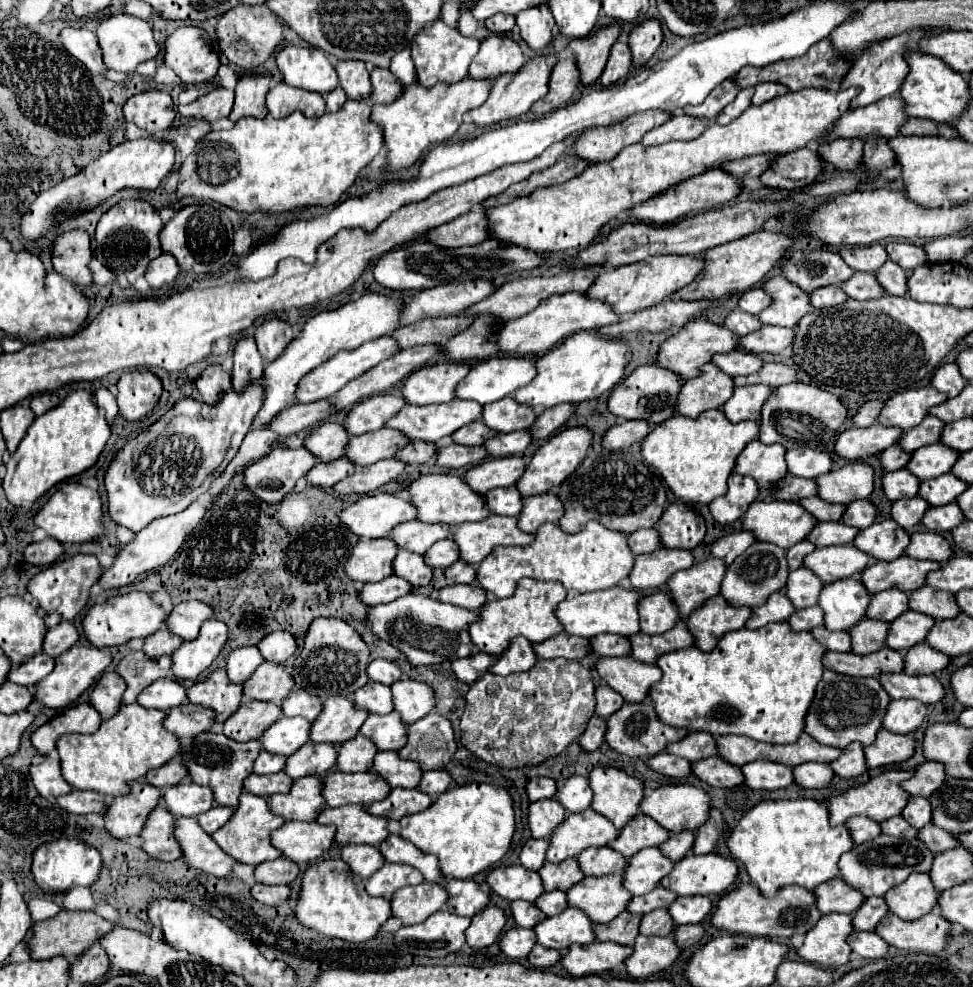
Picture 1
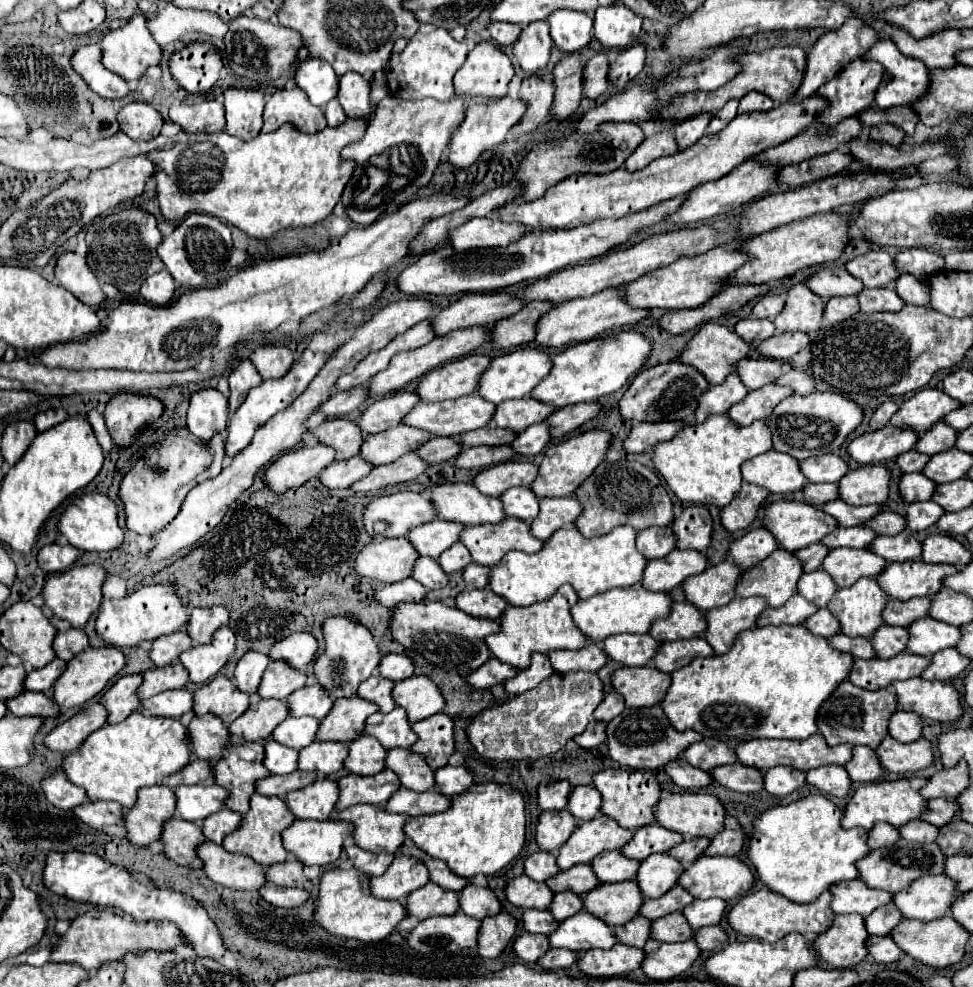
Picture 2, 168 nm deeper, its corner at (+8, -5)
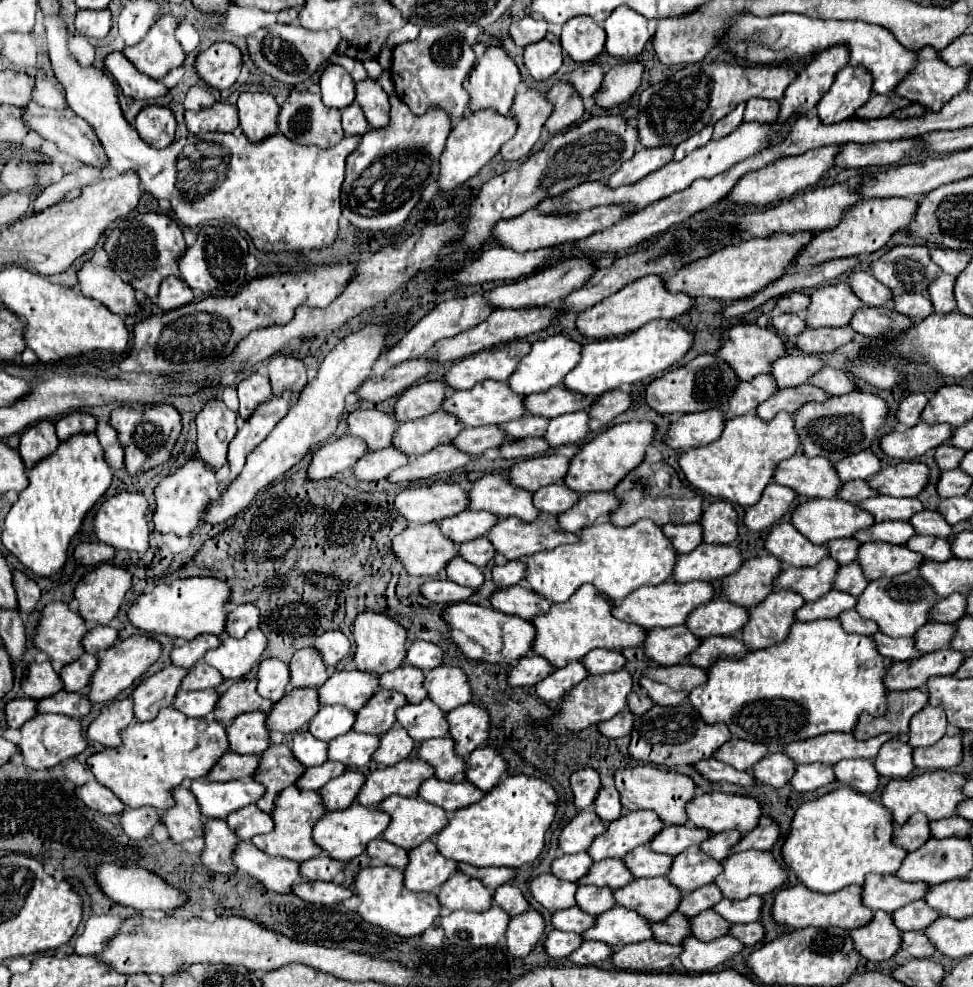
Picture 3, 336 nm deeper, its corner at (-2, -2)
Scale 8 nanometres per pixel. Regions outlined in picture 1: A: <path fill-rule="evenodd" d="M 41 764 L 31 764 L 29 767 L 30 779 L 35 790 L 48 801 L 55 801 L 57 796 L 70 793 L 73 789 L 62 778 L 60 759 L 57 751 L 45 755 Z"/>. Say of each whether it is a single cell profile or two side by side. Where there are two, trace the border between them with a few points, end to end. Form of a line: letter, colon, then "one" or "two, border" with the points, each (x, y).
A: one

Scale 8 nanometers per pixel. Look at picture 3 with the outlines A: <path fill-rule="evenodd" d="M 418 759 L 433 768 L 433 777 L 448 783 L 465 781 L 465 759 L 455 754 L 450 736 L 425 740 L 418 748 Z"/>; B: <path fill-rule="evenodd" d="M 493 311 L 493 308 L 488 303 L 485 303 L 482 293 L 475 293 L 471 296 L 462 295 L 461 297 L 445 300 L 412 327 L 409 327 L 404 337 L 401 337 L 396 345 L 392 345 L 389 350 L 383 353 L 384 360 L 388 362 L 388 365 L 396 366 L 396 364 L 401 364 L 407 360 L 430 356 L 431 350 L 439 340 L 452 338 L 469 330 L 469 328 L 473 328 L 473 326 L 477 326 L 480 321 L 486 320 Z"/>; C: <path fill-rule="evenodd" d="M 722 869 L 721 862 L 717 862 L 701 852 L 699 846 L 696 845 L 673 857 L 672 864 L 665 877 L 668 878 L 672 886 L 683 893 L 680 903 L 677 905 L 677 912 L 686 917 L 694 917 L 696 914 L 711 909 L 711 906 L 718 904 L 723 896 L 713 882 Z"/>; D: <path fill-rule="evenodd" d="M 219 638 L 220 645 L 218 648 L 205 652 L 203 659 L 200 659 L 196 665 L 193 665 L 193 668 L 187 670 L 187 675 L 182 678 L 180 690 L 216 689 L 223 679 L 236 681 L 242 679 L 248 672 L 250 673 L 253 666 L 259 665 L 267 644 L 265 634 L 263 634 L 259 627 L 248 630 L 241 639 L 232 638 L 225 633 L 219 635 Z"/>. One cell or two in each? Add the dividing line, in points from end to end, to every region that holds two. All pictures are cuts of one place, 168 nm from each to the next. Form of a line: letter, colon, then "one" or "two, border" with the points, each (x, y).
A: one
B: one
C: two, border (713, 883), (705, 883), (689, 892), (683, 893)
D: two, border (203, 658), (213, 667), (223, 678)

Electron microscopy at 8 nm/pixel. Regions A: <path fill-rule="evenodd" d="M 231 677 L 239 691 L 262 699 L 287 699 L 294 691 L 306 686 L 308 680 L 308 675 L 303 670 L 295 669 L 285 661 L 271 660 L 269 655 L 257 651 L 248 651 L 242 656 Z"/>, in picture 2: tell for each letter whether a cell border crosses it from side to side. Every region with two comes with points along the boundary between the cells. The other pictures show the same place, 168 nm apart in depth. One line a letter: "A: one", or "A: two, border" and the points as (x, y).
A: two, border (271, 660), (267, 664), (258, 683), (257, 696)

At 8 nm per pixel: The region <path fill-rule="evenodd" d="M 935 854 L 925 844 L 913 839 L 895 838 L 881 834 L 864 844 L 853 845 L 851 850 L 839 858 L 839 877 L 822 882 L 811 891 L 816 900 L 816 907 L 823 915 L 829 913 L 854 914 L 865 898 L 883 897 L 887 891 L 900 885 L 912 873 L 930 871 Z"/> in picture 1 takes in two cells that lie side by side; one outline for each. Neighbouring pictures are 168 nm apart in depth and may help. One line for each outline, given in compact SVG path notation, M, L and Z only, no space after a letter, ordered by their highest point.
M881 834L864 844L853 845L851 850L839 858L839 877L845 884L858 890L865 898L883 897L887 891L900 885L912 873L927 873L930 871L935 854L930 852L925 844L913 839L895 838Z
M840 877L830 878L811 891L816 907L823 915L829 913L854 914L865 902L865 896L858 890L845 884Z

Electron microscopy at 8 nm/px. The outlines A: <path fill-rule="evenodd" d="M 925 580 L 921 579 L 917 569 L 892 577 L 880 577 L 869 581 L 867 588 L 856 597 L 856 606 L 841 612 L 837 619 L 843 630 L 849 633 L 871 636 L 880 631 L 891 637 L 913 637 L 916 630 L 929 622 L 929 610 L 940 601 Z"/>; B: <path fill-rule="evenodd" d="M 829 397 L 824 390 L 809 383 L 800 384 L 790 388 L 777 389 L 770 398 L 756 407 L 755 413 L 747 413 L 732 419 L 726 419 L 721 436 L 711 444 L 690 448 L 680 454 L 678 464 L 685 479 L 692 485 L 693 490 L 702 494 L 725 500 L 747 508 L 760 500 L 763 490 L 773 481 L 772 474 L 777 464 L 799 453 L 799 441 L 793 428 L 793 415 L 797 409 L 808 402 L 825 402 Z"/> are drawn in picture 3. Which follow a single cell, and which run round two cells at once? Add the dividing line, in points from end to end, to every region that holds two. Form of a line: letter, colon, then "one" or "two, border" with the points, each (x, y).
A: two, border (852, 609), (861, 617), (873, 621), (878, 630)
B: two, border (755, 412), (761, 419), (765, 420), (770, 419), (782, 410), (793, 414)

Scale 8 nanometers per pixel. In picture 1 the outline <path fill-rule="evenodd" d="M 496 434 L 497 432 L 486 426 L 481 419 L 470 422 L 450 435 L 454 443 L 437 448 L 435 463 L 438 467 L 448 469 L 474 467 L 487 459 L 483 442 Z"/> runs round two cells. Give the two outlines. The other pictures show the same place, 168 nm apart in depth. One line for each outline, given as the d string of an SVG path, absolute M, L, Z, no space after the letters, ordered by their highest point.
M478 419L460 427L450 435L450 438L455 444L461 444L462 446L481 446L484 441L496 434L495 430L491 430L481 419Z
M448 444L440 446L435 454L435 463L438 467L460 469L465 466L474 467L485 459L487 452L481 446L462 446L461 444Z

